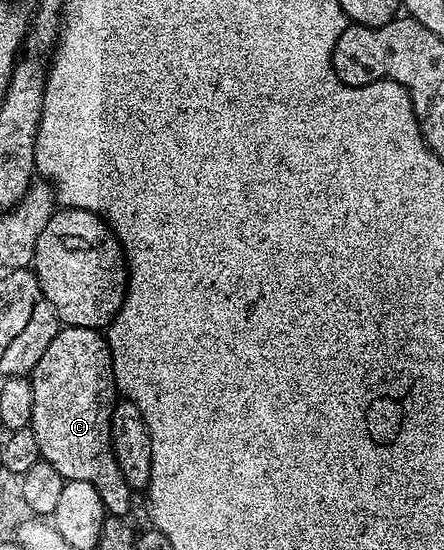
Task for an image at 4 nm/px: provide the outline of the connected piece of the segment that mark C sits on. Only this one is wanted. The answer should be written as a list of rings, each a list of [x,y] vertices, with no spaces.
[[[65,326],[58,329],[55,340],[47,344],[47,352],[35,364],[31,375],[33,391],[35,392],[35,408],[33,409],[32,430],[38,440],[40,457],[55,468],[70,482],[91,484],[95,492],[103,500],[106,511],[112,517],[125,518],[133,502],[131,491],[123,472],[119,472],[119,464],[115,460],[113,441],[109,435],[109,421],[115,405],[115,383],[113,380],[113,361],[106,335],[101,330],[91,328],[75,328]]]

